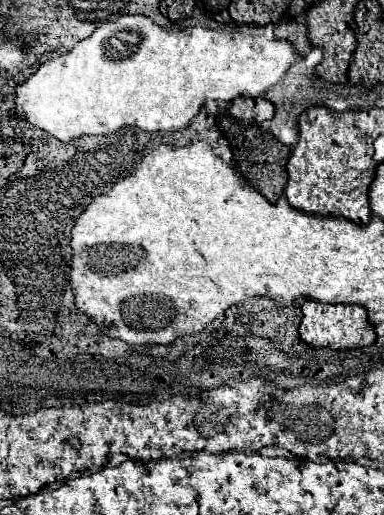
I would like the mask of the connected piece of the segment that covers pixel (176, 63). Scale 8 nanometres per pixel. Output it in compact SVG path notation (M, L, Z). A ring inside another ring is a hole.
M120 16L114 22L102 24L94 30L92 36L88 36L86 40L78 42L70 52L44 62L24 84L16 86L16 114L24 120L28 120L32 126L50 132L50 136L54 136L60 142L72 142L80 136L104 136L104 134L112 134L118 132L120 128L126 126L136 126L144 132L178 132L182 128L186 128L190 124L190 120L200 112L202 104L206 100L222 100L222 102L232 102L234 98L242 96L242 98L258 98L262 92L266 92L266 88L274 86L284 72L300 58L290 42L284 40L274 40L272 38L272 26L252 26L252 34L248 30L244 30L246 26L238 26L238 28L226 28L222 32L214 32L214 30L206 30L202 26L194 26L194 28L176 28L176 30L164 30L160 26L156 26L152 22L152 18L144 18L144 16Z

